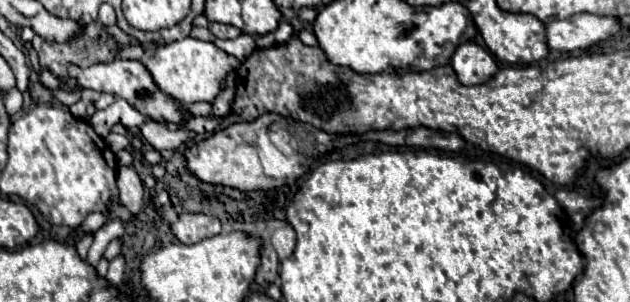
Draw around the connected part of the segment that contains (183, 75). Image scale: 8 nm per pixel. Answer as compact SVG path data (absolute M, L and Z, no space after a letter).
M185 37L181 41L157 47L155 55L145 63L159 89L185 105L195 101L213 101L219 95L227 73L235 71L237 65L239 59L221 51L211 41L201 41L195 37Z

